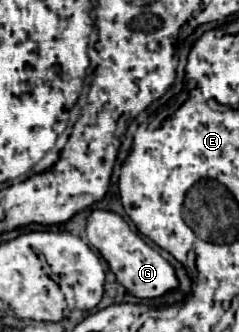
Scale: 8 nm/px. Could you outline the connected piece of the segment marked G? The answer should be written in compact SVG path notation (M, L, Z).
M93 210L87 220L87 240L93 248L101 252L111 272L117 276L117 280L125 286L125 290L131 296L159 298L179 286L175 268L157 250L147 246L143 237L141 238L139 234L131 230L129 224L119 214L105 212L105 210Z

